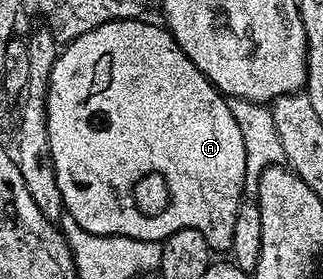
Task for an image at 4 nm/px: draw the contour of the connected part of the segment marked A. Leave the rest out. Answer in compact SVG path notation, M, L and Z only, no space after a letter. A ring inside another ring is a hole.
M145 18L112 21L76 37L58 52L56 65L52 65L46 120L48 121L48 145L52 149L52 165L56 169L56 185L60 185L60 197L65 214L77 221L93 235L119 235L140 241L164 241L180 229L196 229L208 241L211 252L229 252L232 245L232 229L236 229L236 213L244 201L242 191L246 186L246 150L244 137L240 137L240 125L232 117L227 96L223 95L209 79L188 61L188 57L176 45L165 26L146 23Z

